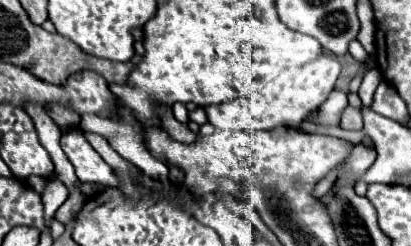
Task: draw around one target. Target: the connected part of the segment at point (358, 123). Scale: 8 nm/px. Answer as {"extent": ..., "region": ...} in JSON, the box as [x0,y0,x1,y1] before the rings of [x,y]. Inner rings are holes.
{"extent":[341,106,363,130],"region":[[[347,106],[341,118],[341,128],[343,130],[361,130],[363,128],[362,109]]]}

